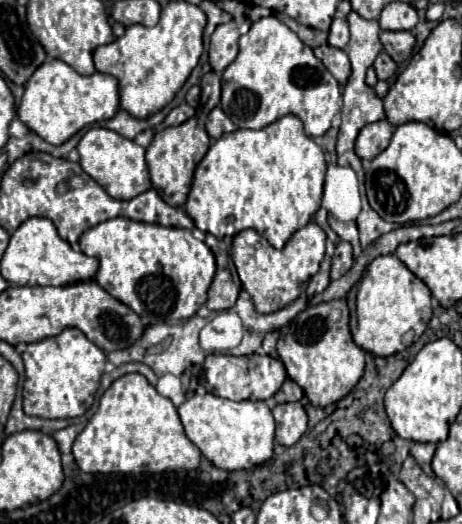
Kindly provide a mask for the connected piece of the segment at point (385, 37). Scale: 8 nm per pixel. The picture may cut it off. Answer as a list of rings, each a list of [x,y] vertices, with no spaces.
[[[380,32],[380,42],[384,50],[400,64],[410,58],[412,48],[416,44],[416,38],[412,32]]]

